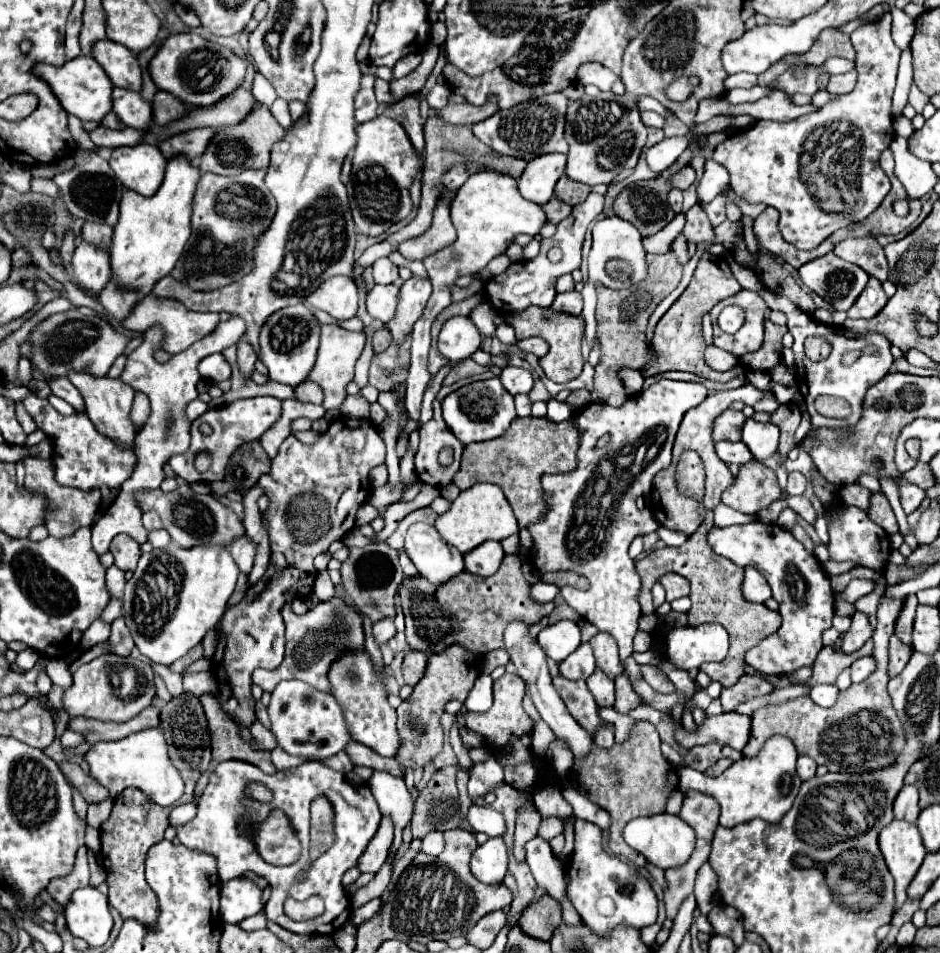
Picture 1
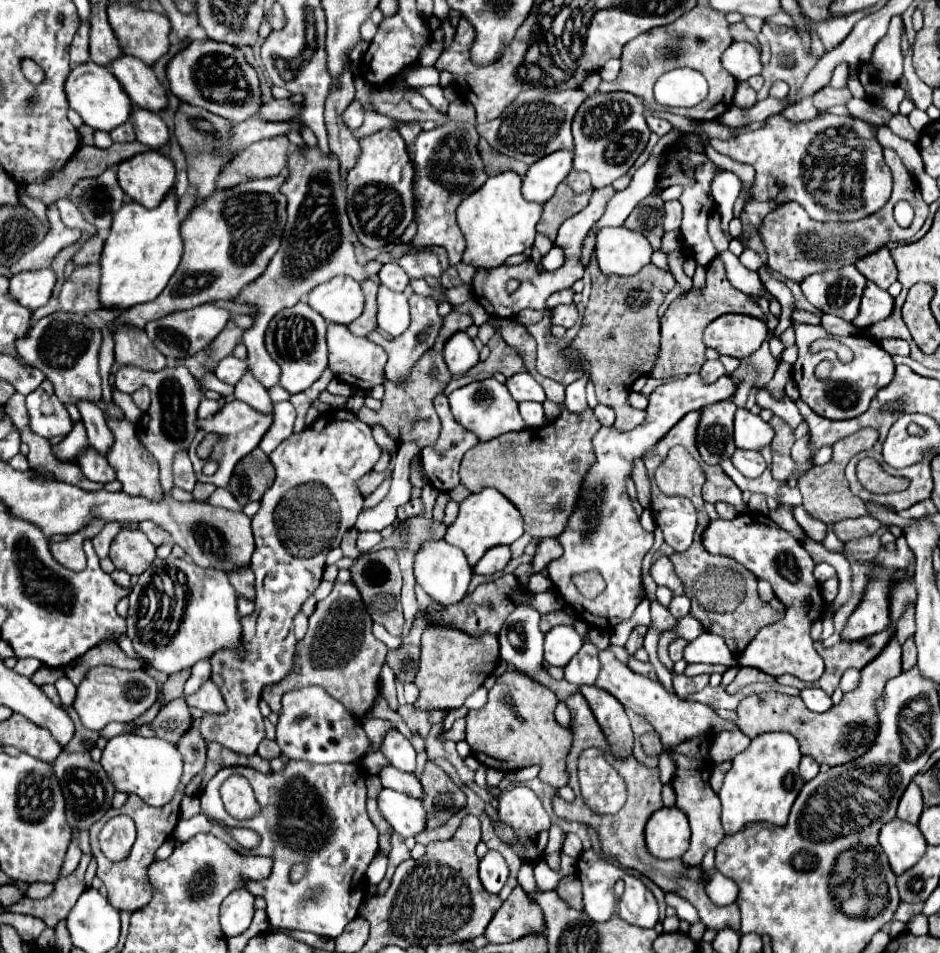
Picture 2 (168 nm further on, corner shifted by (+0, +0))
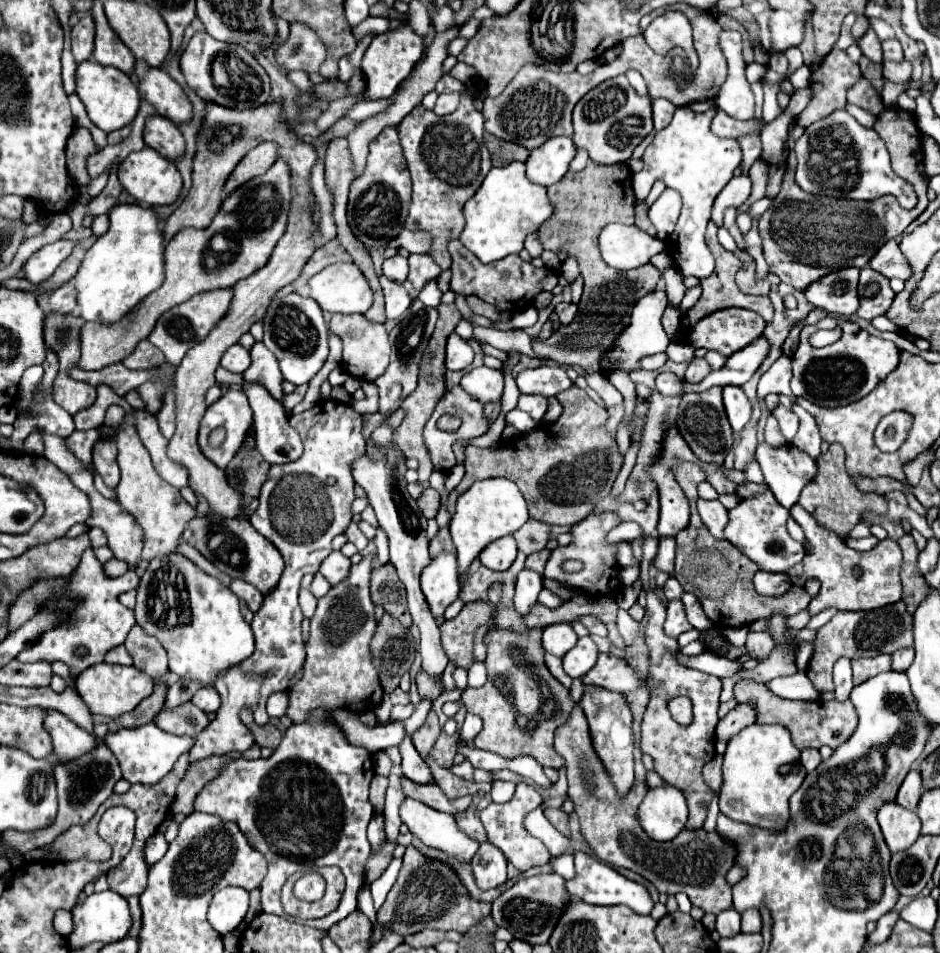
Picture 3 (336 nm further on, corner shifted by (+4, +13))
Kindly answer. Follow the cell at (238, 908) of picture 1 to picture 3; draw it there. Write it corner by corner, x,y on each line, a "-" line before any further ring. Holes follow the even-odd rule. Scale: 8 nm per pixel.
229,886
219,890
209,906
209,924
221,934
229,934
233,932
241,920
245,918
249,908
249,892
237,886

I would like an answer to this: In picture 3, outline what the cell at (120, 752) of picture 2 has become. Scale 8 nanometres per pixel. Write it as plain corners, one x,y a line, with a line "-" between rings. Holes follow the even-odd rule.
153,722
145,724
141,728
121,728
115,734
107,734
105,742
107,742
109,750
115,754
115,758
119,760
121,770
123,770
123,778
131,784
135,784
135,782
157,784
173,770
177,758
193,748
193,738
173,736
173,734
157,728

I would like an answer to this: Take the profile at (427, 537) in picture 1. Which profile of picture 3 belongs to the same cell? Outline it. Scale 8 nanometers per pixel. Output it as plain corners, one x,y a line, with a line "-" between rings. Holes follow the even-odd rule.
443,552
421,574
421,590
429,604
429,610
435,618
441,618
447,606
459,596
457,582
457,558
449,552

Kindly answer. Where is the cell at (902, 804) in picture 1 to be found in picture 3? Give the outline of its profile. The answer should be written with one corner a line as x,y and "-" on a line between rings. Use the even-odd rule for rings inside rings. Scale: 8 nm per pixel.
911,770
911,772
907,774
907,778
903,780
895,802
901,804
901,806
905,806
907,810
917,810
917,804
919,804
921,794
923,794
921,774
919,774
919,770

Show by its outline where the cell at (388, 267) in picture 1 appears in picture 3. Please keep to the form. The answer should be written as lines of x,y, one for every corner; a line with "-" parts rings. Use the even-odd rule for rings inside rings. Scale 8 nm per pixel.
393,256
393,258
387,258
383,262
383,274
389,278
389,280
397,280
397,282
405,282
407,280
407,258
403,256

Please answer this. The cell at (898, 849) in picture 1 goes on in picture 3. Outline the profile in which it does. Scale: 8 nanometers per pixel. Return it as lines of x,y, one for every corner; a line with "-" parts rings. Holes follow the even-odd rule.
897,802
881,806
877,818
891,852
907,850
921,836
921,820
917,812
911,812

